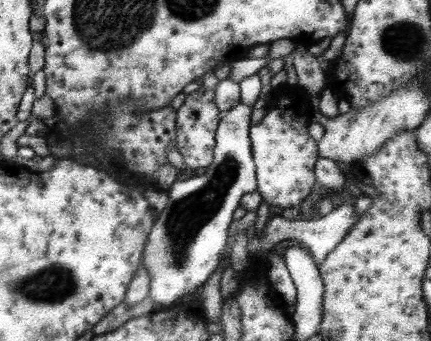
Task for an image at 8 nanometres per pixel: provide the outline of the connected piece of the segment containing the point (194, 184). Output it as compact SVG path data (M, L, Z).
M240 102L230 108L226 115L220 116L214 138L216 144L213 163L206 167L206 171L200 176L175 180L168 189L167 206L163 212L155 214L142 256L143 266L150 275L149 296L160 304L161 308L178 304L178 300L181 300L182 296L198 292L210 274L218 268L218 265L221 264L220 256L223 256L227 250L229 227L233 221L232 214L239 207L242 196L257 190L257 171L249 138L252 111L252 106Z

